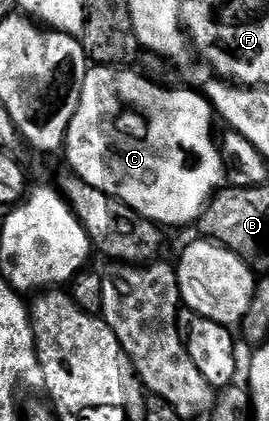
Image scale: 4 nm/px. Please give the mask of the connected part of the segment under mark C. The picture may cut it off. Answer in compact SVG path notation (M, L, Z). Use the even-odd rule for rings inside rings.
M93 65L86 70L79 88L81 100L72 108L73 116L65 131L63 156L73 166L70 167L72 174L87 181L87 185L95 185L95 189L103 189L103 193L131 205L131 209L152 223L166 228L196 224L210 199L227 183L225 156L215 135L213 139L213 104L204 94L164 91L159 84L125 70L129 69L117 65Z

